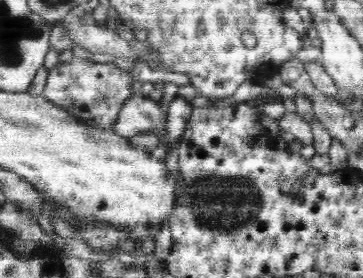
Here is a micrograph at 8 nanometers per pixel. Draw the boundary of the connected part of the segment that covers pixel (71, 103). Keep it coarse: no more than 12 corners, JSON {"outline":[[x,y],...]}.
{"outline":[[72,60],[43,95],[92,127],[110,128],[134,96],[114,64]]}

